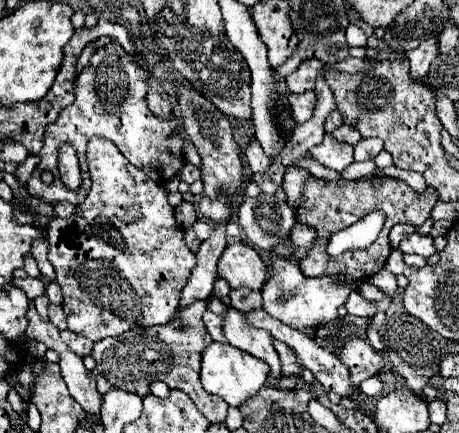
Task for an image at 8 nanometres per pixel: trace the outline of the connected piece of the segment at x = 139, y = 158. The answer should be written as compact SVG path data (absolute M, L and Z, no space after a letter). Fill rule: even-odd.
M110 42L108 46L96 50L90 58L90 64L80 72L80 76L74 82L74 104L64 108L54 124L50 124L44 132L44 146L38 152L40 164L34 168L32 176L28 178L26 190L32 196L38 196L40 200L48 204L58 204L58 202L70 202L70 204L80 204L84 202L92 182L88 176L88 164L86 164L86 142L92 136L104 136L112 140L120 152L136 168L146 172L154 182L160 186L166 186L172 176L178 176L180 170L186 164L184 156L184 136L180 132L180 120L172 112L170 118L160 118L148 108L148 72L136 64L134 56L130 56L120 44ZM64 144L70 144L80 160L82 168L82 190L72 192L68 190L58 172L58 152ZM44 170L50 170L54 174L52 184L44 184L40 180L40 174Z

